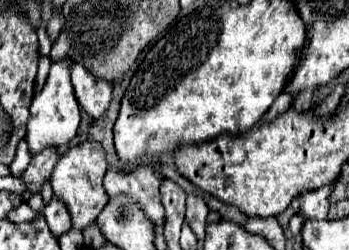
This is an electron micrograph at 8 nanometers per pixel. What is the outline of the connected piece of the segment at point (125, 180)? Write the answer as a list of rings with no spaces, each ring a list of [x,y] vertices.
[[[137,167],[133,171],[117,171],[109,169],[105,175],[105,189],[109,197],[115,197],[119,193],[131,195],[137,199],[139,207],[145,211],[145,215],[155,223],[165,223],[165,211],[159,197],[159,185],[163,181],[163,175],[153,171],[151,167]]]

